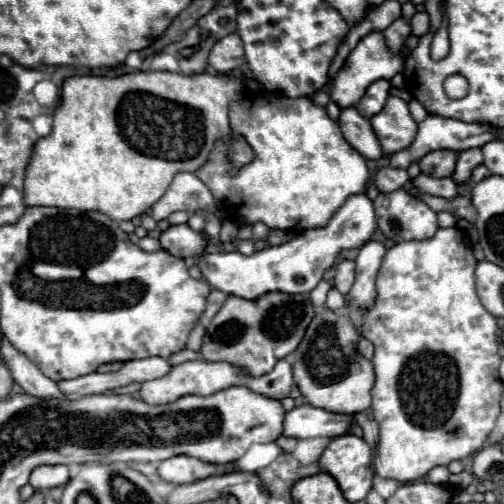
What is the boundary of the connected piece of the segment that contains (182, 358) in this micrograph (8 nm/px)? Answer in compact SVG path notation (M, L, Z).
M183 349L183 351L177 351L169 357L169 363L171 365L179 365L179 363L185 363L185 361L193 361L193 359L199 359L199 353L197 351L191 351L191 349Z

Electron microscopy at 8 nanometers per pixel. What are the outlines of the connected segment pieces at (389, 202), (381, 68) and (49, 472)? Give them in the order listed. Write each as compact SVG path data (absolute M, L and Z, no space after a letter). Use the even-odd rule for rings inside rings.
M405 189L379 193L373 207L379 229L395 243L407 239L429 239L439 229L437 213L423 201L411 197Z
M371 31L369 35L365 35L357 47L349 53L345 65L339 69L335 81L333 81L333 87L329 89L329 95L331 99L341 107L353 107L359 103L359 99L363 97L363 91L377 79L391 79L393 75L401 73L403 71L403 59L395 53L389 51L389 47L385 45L385 37L383 37L383 31Z
M39 465L31 471L29 483L35 489L53 489L57 485L65 485L69 481L67 465Z

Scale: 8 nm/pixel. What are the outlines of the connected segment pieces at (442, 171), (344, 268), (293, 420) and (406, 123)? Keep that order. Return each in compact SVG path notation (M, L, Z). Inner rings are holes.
M435 149L435 151L429 151L427 155L421 157L419 167L423 173L437 177L437 179L439 177L451 177L455 171L455 159L457 159L455 151Z
M341 261L337 267L335 267L335 279L333 279L333 285L343 293L347 295L351 285L353 285L353 275L355 275L355 261Z
M301 405L285 413L283 435L293 439L317 439L317 437L333 439L345 435L351 423L353 419L349 415L339 415L311 405Z
M389 97L383 111L371 119L371 125L385 155L407 149L417 135L417 123L409 113L407 103L399 97Z

